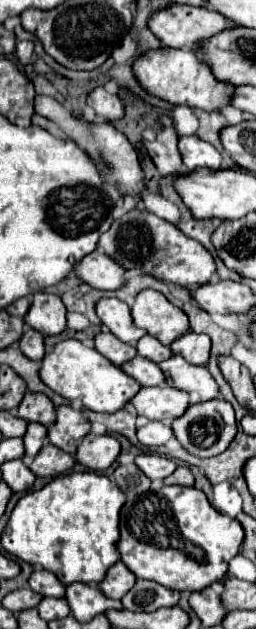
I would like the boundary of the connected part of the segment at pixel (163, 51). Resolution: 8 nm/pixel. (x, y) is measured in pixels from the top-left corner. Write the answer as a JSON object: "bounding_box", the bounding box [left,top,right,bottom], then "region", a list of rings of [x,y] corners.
{"bounding_box":[134,48,234,112],"region":[[[158,48],[158,50],[148,50],[140,56],[136,56],[134,62],[134,74],[138,82],[152,94],[162,100],[168,100],[172,104],[184,104],[190,108],[200,108],[206,112],[218,112],[220,108],[228,106],[232,96],[234,96],[234,86],[216,80],[212,76],[210,66],[200,60],[192,50],[188,48]]]}

